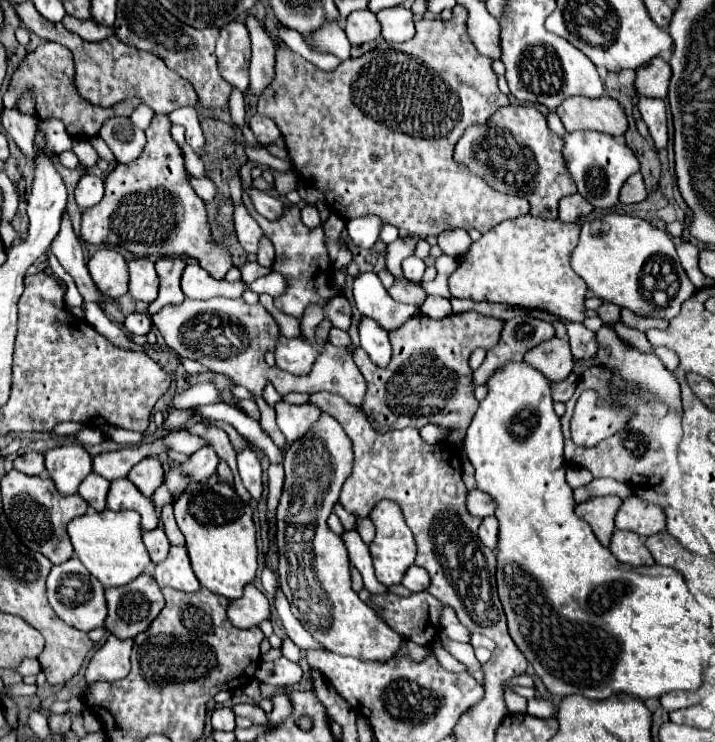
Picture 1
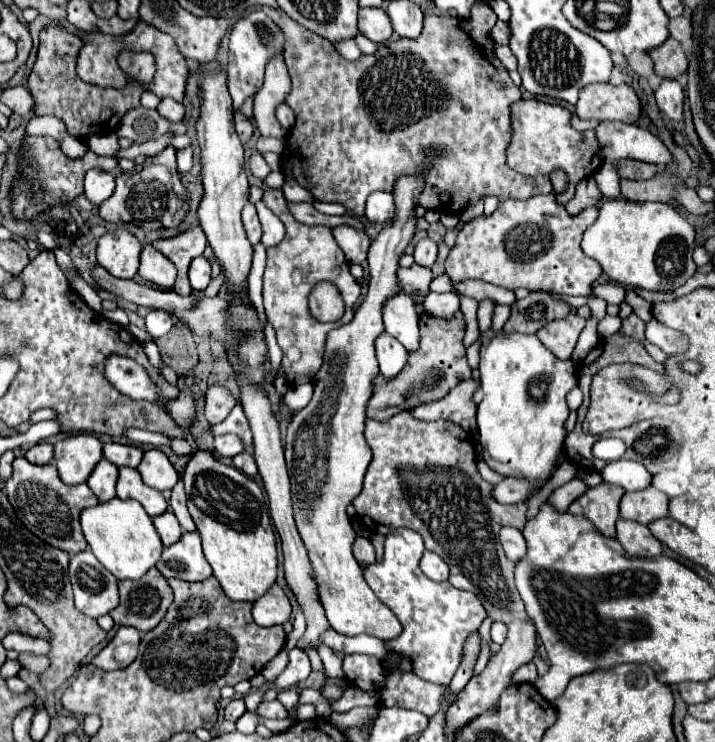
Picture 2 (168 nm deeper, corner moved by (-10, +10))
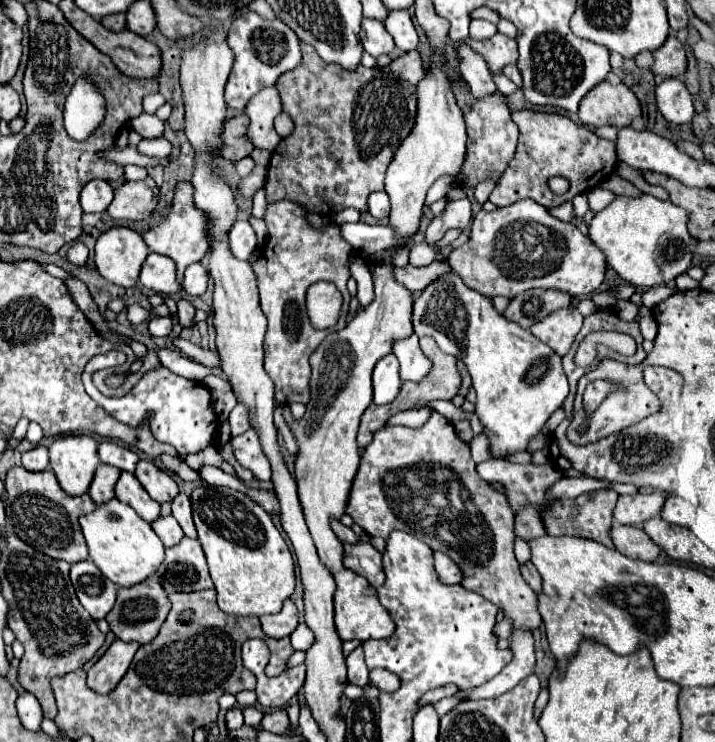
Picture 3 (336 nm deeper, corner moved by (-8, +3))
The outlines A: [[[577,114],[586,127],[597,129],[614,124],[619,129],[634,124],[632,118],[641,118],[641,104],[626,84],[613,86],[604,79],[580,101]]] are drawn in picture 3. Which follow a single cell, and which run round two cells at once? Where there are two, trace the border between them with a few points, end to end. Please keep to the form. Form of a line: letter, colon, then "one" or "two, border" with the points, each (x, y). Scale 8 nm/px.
A: one

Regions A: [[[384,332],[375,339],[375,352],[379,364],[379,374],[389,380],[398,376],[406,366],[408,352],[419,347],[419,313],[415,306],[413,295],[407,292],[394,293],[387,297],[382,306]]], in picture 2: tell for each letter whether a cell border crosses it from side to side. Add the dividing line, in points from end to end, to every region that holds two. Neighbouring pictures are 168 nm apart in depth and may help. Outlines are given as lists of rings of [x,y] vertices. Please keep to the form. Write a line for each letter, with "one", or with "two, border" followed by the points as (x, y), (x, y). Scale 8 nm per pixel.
A: two, border (384, 330), (393, 336), (407, 352)

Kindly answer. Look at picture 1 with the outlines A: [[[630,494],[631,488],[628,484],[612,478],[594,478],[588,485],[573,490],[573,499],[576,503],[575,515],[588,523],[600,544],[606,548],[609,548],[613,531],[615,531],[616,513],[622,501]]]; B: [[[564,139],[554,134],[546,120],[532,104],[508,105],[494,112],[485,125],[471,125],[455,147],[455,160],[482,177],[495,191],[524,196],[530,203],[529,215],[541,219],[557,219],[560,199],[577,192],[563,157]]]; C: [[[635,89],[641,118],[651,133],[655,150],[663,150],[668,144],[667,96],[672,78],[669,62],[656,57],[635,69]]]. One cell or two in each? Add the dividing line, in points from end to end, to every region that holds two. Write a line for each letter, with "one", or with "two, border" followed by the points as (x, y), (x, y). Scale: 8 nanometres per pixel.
A: two, border (623, 499), (620, 496), (610, 494), (587, 498), (576, 504)
B: one
C: two, border (639, 96), (659, 97), (665, 101)

